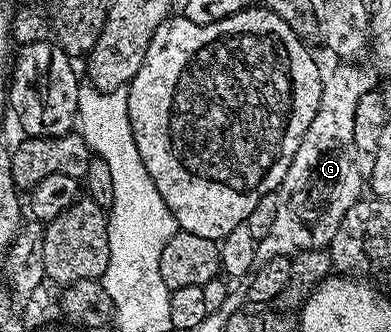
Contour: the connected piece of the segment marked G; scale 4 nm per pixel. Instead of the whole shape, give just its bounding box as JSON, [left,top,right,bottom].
[256,62,375,261]

